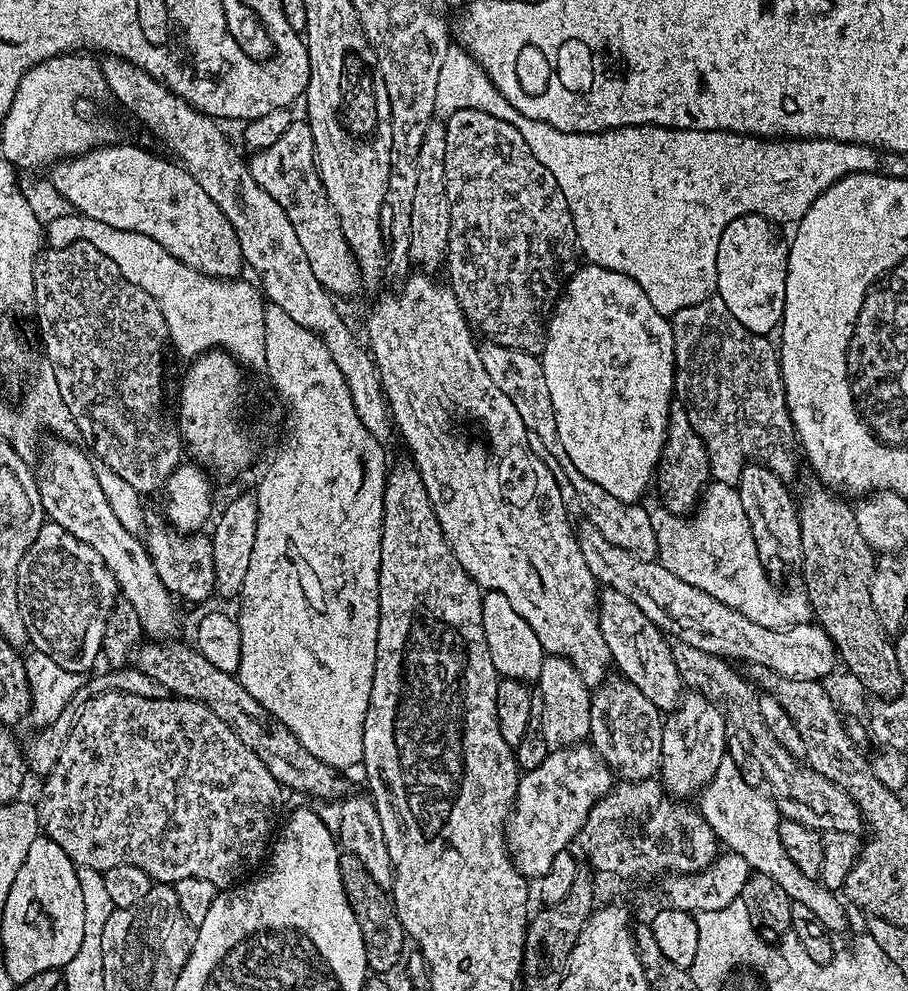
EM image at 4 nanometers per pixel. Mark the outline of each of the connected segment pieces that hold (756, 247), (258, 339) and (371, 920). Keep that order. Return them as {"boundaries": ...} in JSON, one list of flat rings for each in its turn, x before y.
{"boundaries":[[[743,216,734,218,726,230,722,230,722,238,718,238,718,282,716,295,726,302,726,310,759,336,771,337,780,327,784,319,786,306,786,274,788,273,788,244,776,233,777,225,764,216]],[[69,214,58,217,46,225,46,244,48,248,65,248,74,242,90,242,97,250,102,250,110,262,122,270,122,274,134,286,146,290,150,298,159,302,162,314,168,323,168,335,171,347,176,347,180,356,185,356,185,361,191,362,204,352,223,350,235,358,245,369,266,369,266,297,255,283,247,284,244,278,233,280,220,280,218,277,208,277,186,266,178,257,172,257,161,245,146,234,138,234,130,230,118,230,113,226,106,226,103,222,81,214]],[[341,851,338,870,342,874,342,890,346,890,346,902,350,902,350,910,354,910,354,918,358,918,358,926,362,930,369,973,389,974,388,972,394,971,396,967,399,969,406,956,406,933,392,904,391,895,384,886,374,882,374,877,366,870,365,863,355,854]]]}

